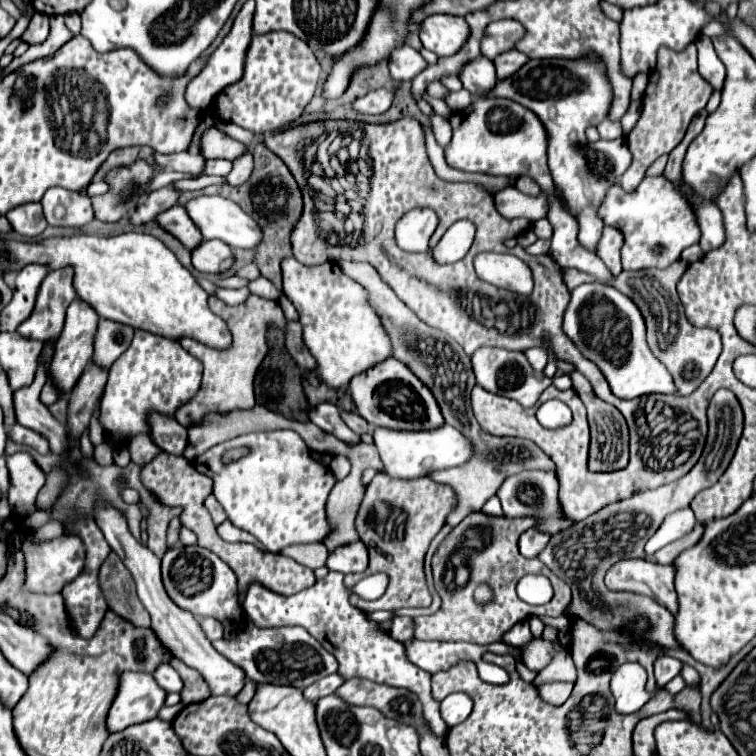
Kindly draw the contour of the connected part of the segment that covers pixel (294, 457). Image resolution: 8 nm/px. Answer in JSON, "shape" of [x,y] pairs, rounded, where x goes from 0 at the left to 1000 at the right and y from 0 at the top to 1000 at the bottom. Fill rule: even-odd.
{"shape":[[[362,569],[362,571],[339,571],[315,577],[307,582],[299,582],[283,593],[278,593],[272,601],[261,604],[255,611],[257,618],[266,626],[274,627],[282,635],[282,653],[291,669],[296,672],[302,688],[317,698],[339,709],[354,730],[370,730],[373,725],[384,720],[407,720],[407,717],[426,717],[434,709],[434,690],[431,690],[431,659],[444,640],[437,619],[418,611],[402,582],[386,571],[386,569]],[[315,590],[331,590],[331,603],[296,616],[291,611],[294,601],[304,593]]]}

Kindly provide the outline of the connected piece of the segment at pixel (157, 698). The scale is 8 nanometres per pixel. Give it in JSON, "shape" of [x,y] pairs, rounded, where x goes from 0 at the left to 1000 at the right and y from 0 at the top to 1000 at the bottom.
{"shape":[[[161,889],[153,923],[143,939],[143,968],[161,968],[175,958],[188,958],[206,950],[217,934],[220,915],[206,905],[201,892],[193,889]]]}

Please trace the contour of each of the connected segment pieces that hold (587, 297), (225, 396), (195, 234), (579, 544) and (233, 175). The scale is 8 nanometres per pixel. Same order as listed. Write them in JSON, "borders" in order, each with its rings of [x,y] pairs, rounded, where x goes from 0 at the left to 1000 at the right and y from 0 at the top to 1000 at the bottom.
{"borders":[[[[770,376],[754,389],[754,402],[743,423],[746,442],[757,455],[786,479],[799,495],[812,524],[836,529],[852,521],[894,521],[881,484],[860,466],[854,455],[854,431],[847,410],[825,389],[799,376]]],[[[331,389],[325,394],[325,399],[320,399],[315,405],[302,405],[299,399],[278,392],[275,402],[278,402],[278,410],[283,415],[288,415],[294,423],[299,423],[299,429],[304,434],[304,442],[307,442],[307,455],[304,455],[304,460],[286,463],[286,460],[265,455],[254,447],[238,447],[235,450],[254,471],[259,471],[270,481],[270,497],[267,497],[267,508],[265,508],[262,521],[230,545],[230,553],[241,563],[251,563],[251,561],[265,558],[265,553],[272,545],[307,545],[312,540],[333,540],[339,534],[336,511],[333,511],[336,495],[339,495],[344,479],[349,476],[349,471],[354,466],[352,429],[365,426],[376,437],[376,423],[378,421],[376,421],[373,407],[365,397]]],[[[228,272],[217,280],[212,280],[206,286],[206,294],[214,304],[220,304],[233,317],[238,317],[249,331],[254,331],[254,325],[259,325],[259,320],[267,320],[265,304],[259,304],[259,299],[254,299],[254,291],[249,288],[249,283],[243,283],[241,272]]],[[[952,513],[944,521],[939,540],[937,540],[939,569],[937,569],[937,582],[934,582],[931,598],[929,598],[926,608],[921,611],[921,616],[907,630],[902,630],[894,638],[865,646],[865,648],[841,651],[831,661],[810,664],[810,667],[799,669],[796,675],[791,675],[788,680],[783,680],[780,685],[759,690],[749,701],[730,706],[725,722],[712,733],[712,741],[720,743],[741,767],[746,767],[757,778],[759,799],[754,799],[749,807],[751,820],[765,817],[765,820],[783,825],[794,836],[804,836],[804,833],[823,833],[823,831],[828,831],[828,825],[833,825],[833,823],[841,825],[844,820],[854,817],[857,833],[852,833],[852,839],[847,839],[852,847],[860,847],[878,857],[899,857],[899,852],[894,849],[894,844],[889,839],[892,817],[884,807],[870,802],[860,788],[804,780],[799,775],[799,762],[807,754],[807,749],[812,749],[823,738],[856,739],[852,730],[854,714],[870,701],[878,683],[884,677],[907,672],[926,648],[950,638],[950,632],[963,619],[963,614],[974,598],[979,574],[981,574],[979,540],[981,537],[979,537],[976,526],[966,516]]],[[[328,196],[328,201],[323,201],[323,204],[320,204],[320,209],[315,206],[307,217],[310,217],[310,220],[307,220],[304,230],[299,233],[299,241],[302,241],[304,246],[317,246],[317,243],[323,243],[323,241],[331,235],[333,222],[336,222],[331,196]]]]}

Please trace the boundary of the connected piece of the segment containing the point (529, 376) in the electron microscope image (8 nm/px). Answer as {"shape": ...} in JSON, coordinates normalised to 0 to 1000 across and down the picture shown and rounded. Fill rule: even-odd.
{"shape":[[[640,458],[640,460],[630,463],[624,468],[624,489],[627,489],[632,511],[638,511],[640,516],[646,516],[651,521],[677,526],[677,529],[688,532],[696,540],[706,537],[712,524],[717,521],[717,516],[730,508],[730,503],[722,500],[717,492],[704,489],[704,484],[696,476],[693,466],[675,466],[675,463],[664,463],[664,460]]]}

